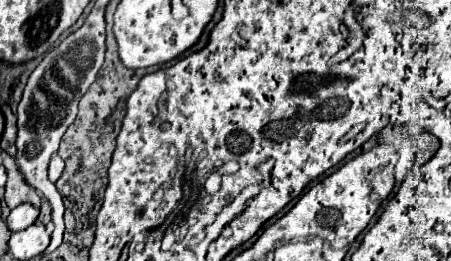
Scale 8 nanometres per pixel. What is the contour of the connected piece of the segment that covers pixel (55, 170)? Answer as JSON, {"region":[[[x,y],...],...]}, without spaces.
{"region":[[[56,154],[56,156],[52,156],[52,160],[50,160],[50,168],[48,168],[48,174],[50,174],[50,180],[52,182],[56,182],[58,178],[60,178],[60,174],[64,172],[64,160]]]}

